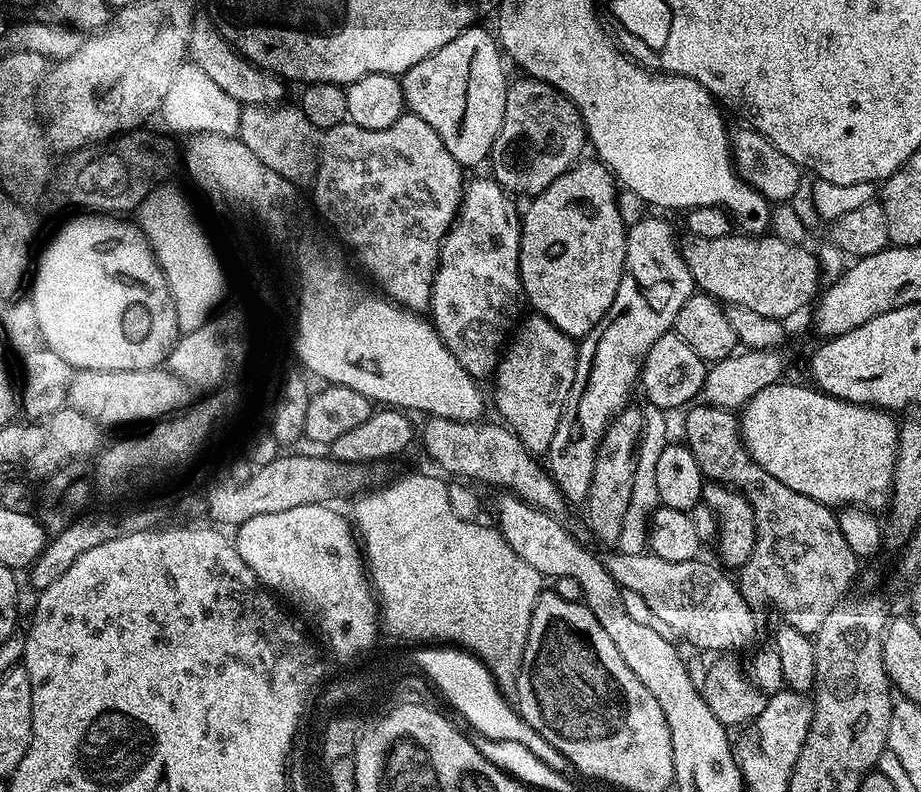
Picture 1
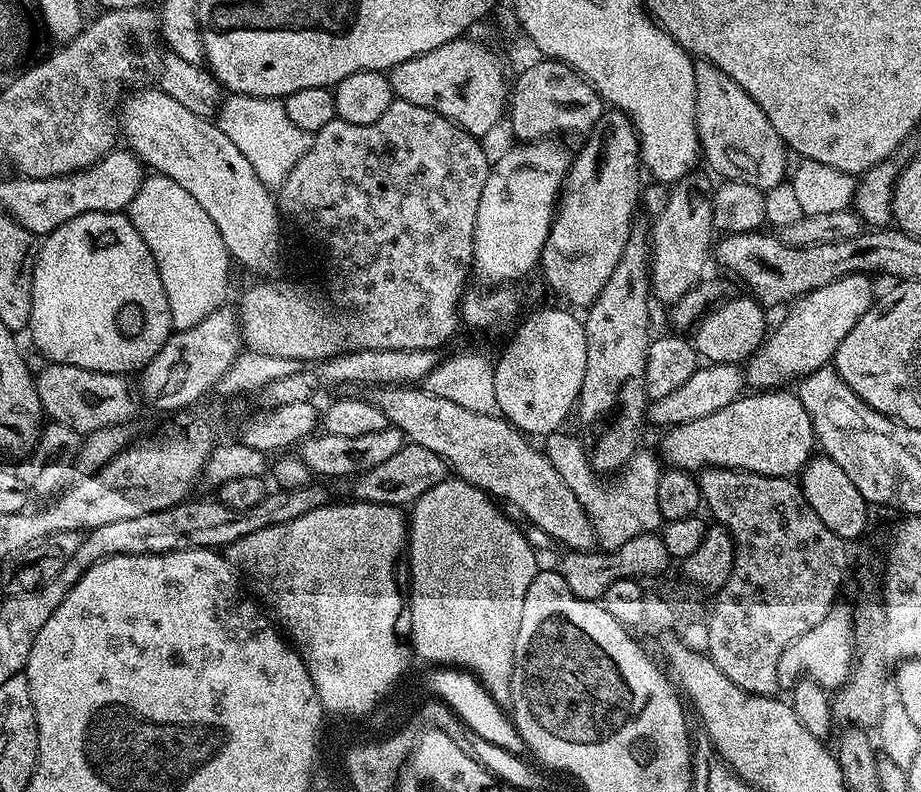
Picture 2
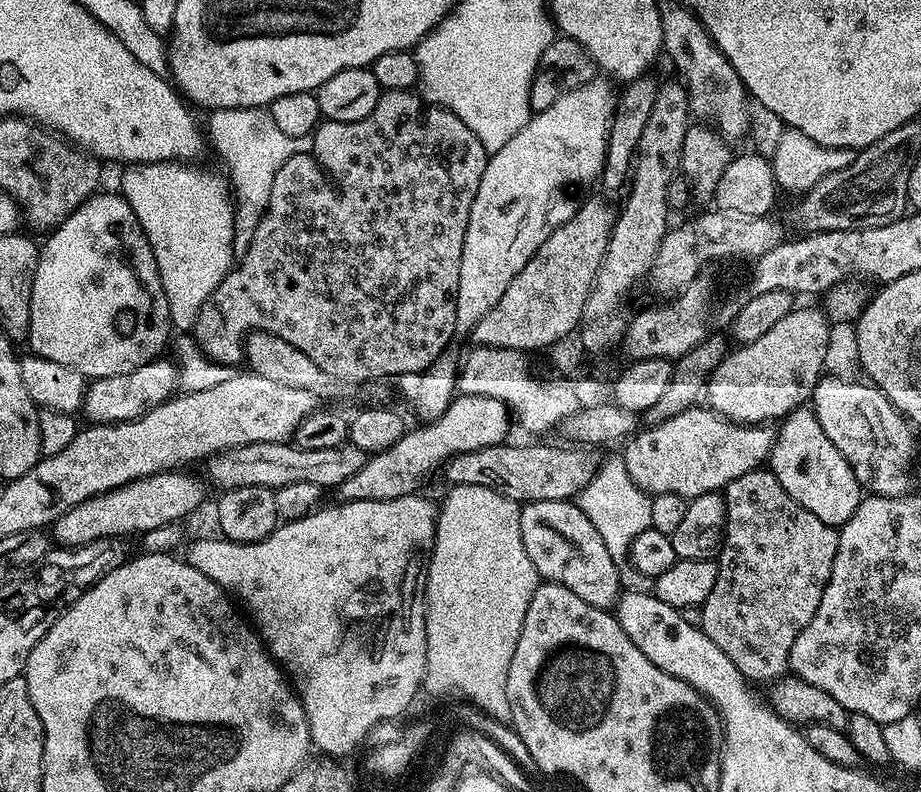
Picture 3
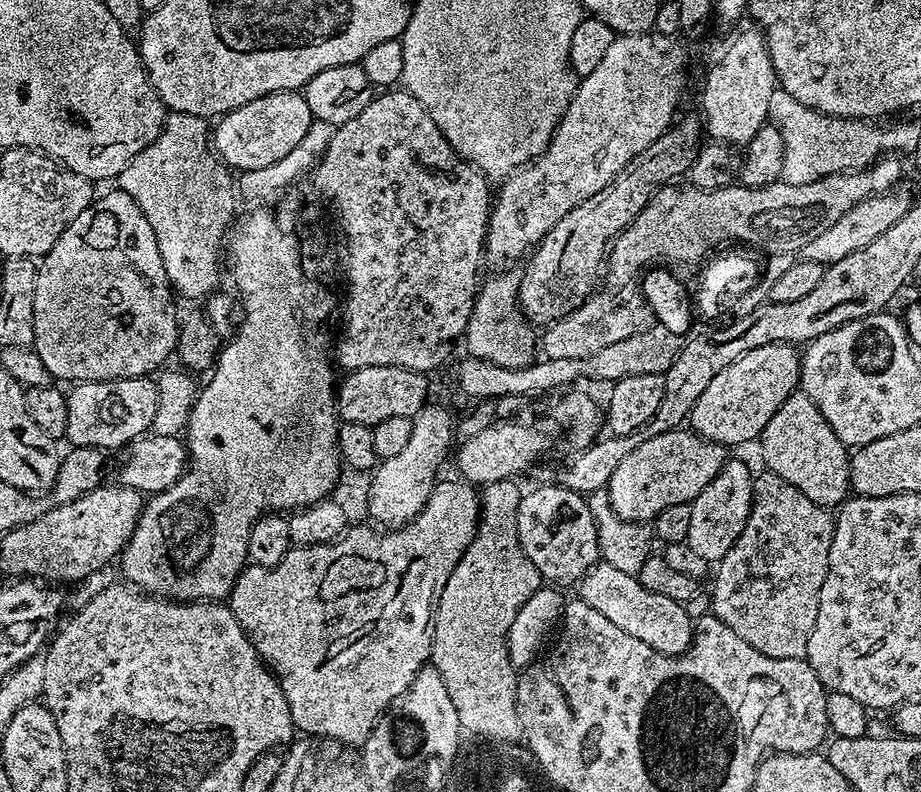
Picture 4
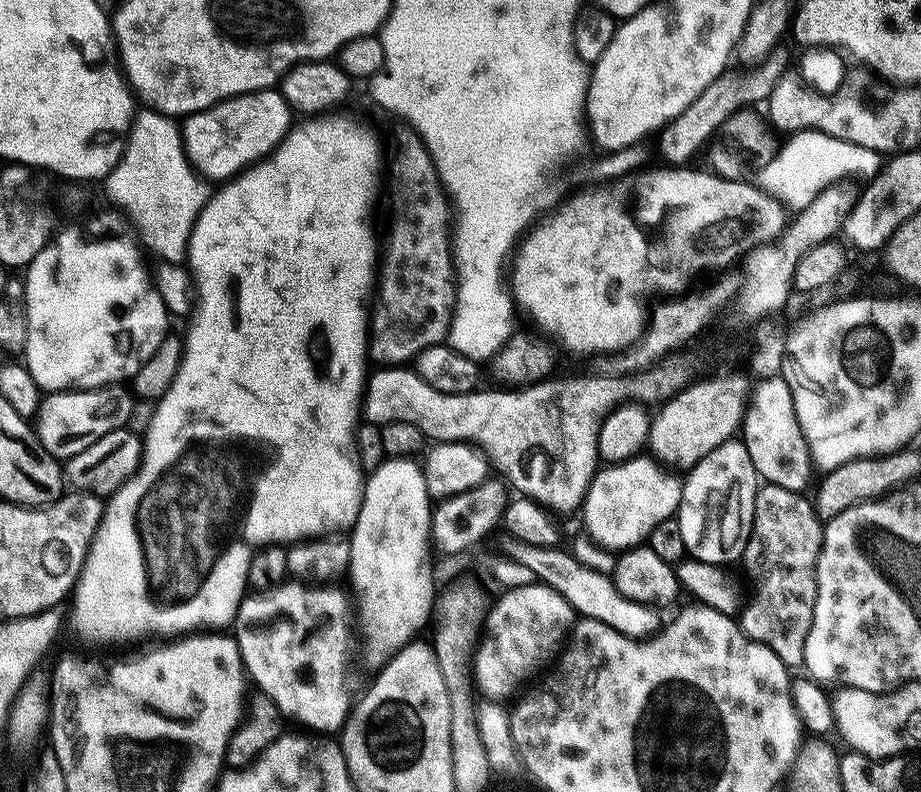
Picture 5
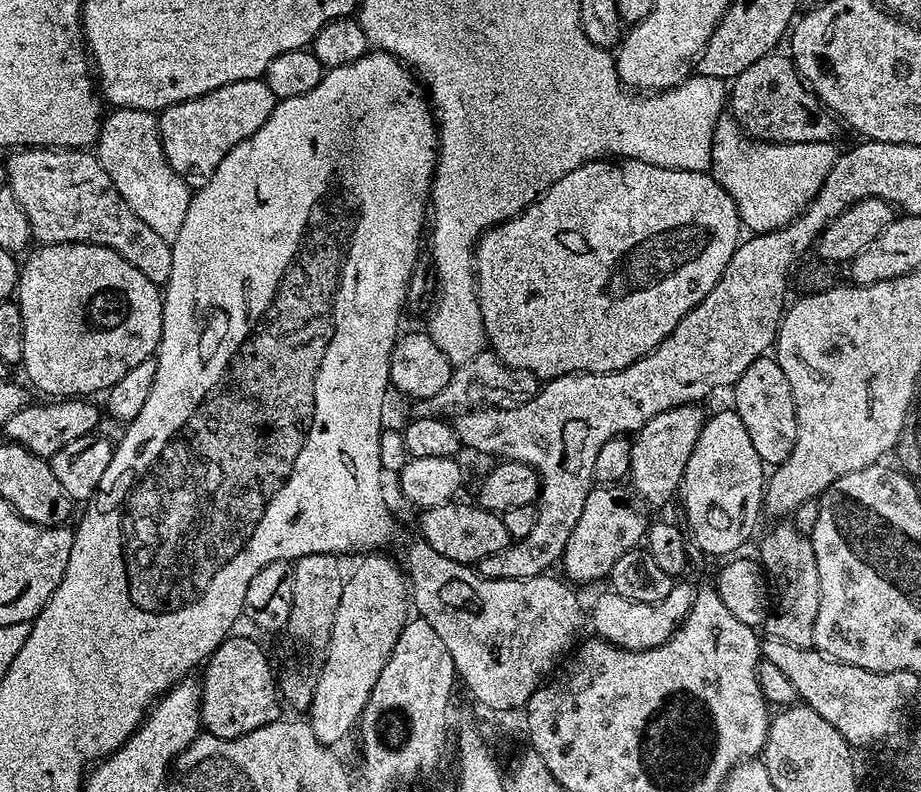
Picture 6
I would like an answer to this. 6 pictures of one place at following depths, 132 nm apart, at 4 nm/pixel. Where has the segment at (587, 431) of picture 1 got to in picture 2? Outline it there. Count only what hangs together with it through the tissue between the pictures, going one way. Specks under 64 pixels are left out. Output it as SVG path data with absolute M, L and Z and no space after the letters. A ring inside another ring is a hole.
M689 174L671 185L672 193L670 194L670 202L666 202L666 210L662 210L662 214L658 214L651 221L650 292L655 299L657 296L664 303L664 306L675 304L678 298L682 298L682 294L686 294L694 285L701 283L702 277L705 275L705 273L703 274L704 267L707 266L708 260L710 264L710 249L714 244L714 239L712 240L712 236L714 236L712 225L714 184L711 184L706 177L696 175Z

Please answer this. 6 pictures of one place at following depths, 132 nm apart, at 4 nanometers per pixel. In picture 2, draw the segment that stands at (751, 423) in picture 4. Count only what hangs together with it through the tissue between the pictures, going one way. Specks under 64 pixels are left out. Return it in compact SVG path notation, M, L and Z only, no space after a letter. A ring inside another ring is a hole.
M864 274L843 276L799 297L787 309L789 312L785 314L784 321L767 333L760 349L746 361L747 387L752 390L780 390L827 365L835 357L842 338L858 326L858 318L862 318L874 303L872 284L868 280L871 279Z

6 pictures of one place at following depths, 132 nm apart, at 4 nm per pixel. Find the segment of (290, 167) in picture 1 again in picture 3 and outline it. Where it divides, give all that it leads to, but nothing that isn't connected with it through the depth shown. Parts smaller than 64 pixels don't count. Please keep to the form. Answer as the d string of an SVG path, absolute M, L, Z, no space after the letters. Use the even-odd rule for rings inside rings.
M214 108L207 116L207 143L216 147L221 162L228 167L227 179L234 197L232 254L233 257L239 258L246 254L246 250L250 250L250 238L254 238L254 230L258 230L262 214L266 214L270 189L274 187L274 174L278 174L278 170L282 170L284 163L290 162L294 154L311 152L312 137L291 136L283 130L278 130L271 111L264 108Z

